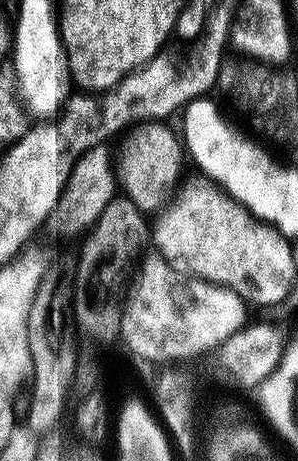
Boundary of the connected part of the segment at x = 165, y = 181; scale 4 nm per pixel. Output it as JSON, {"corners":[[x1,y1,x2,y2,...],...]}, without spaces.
{"corners":[[144,124,139,127,141,129,133,136,125,154,124,162,120,164,120,173,118,176,119,185,122,187,123,193,131,199,138,209,151,212,151,210,163,211,165,207,173,201,174,195,177,193,176,185,180,182,180,173,184,170,184,162,186,163,186,147,182,141,181,135,171,130,168,124]]}

